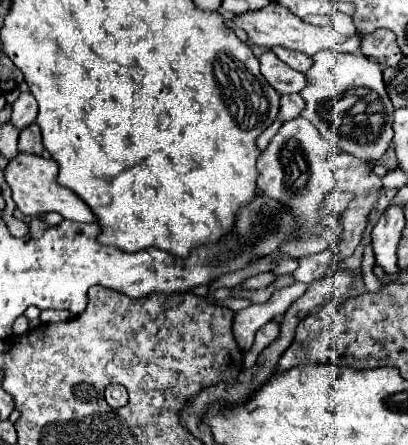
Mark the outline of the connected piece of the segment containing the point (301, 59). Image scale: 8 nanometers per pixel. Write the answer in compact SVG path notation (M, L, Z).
M275 47L273 53L275 53L285 65L289 65L289 67L293 67L295 71L301 71L301 73L305 73L305 71L313 65L311 57L299 53L299 51L289 51L289 49L285 49L285 47Z

